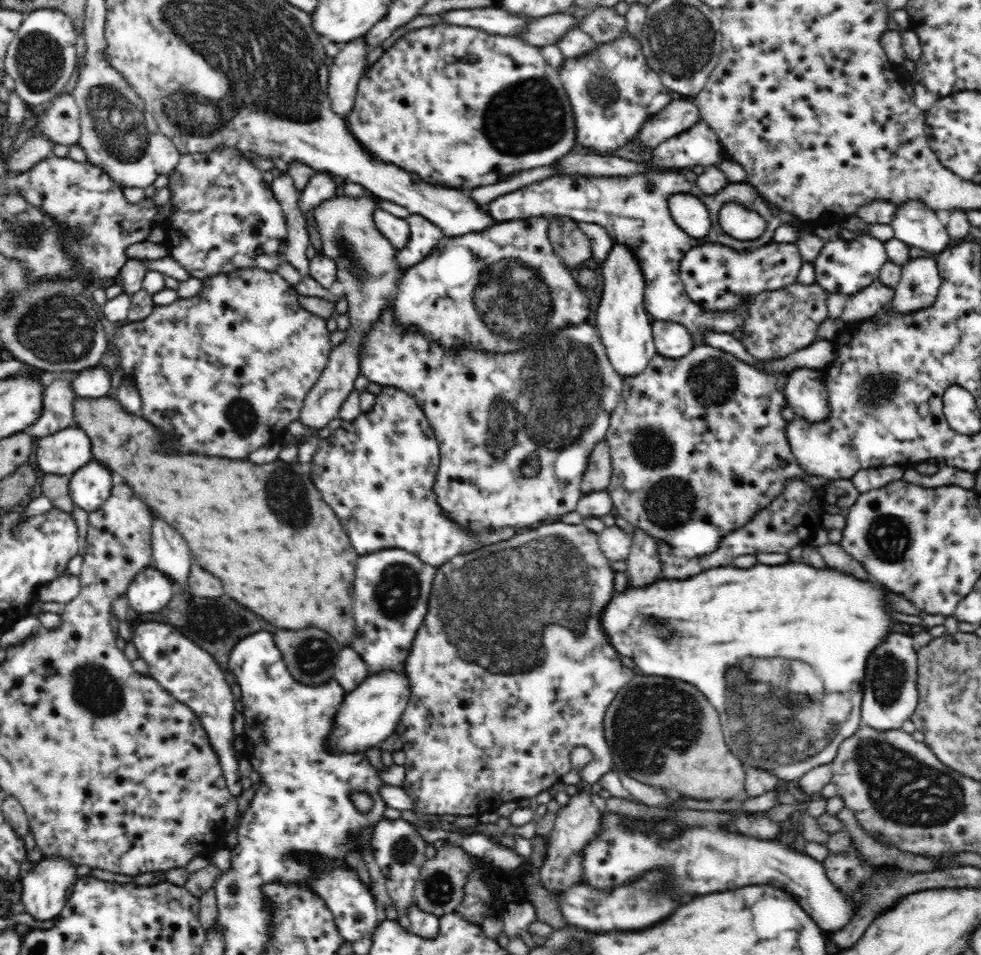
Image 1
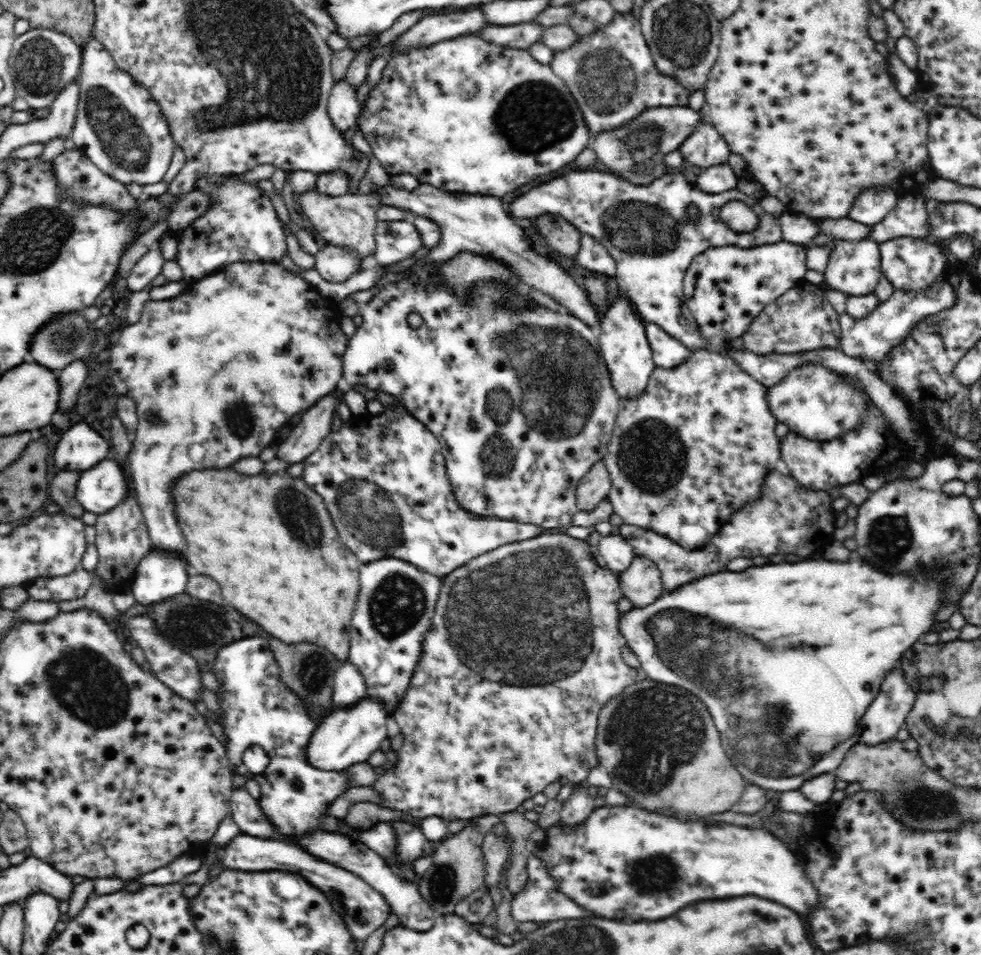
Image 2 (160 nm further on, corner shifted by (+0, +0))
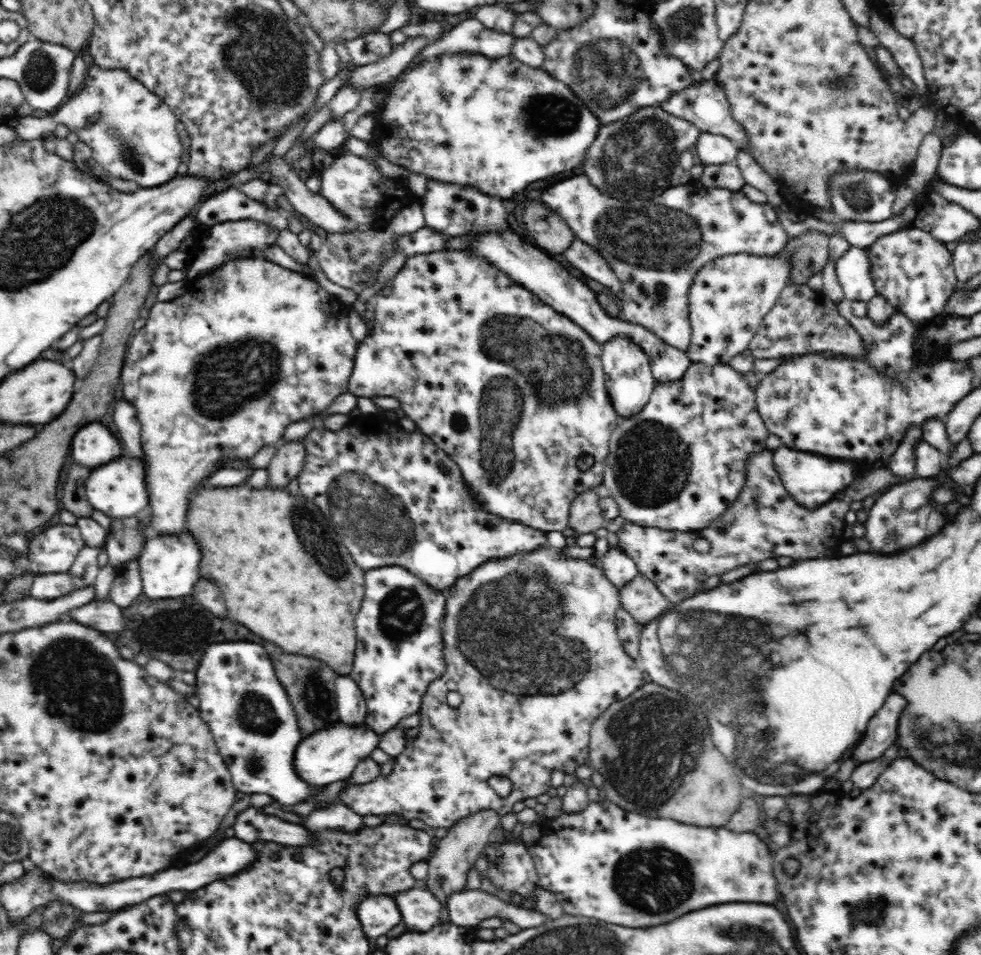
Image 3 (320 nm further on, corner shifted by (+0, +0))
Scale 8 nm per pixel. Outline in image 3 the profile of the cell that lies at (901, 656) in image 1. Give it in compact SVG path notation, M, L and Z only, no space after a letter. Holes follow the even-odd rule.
M892 694L892 696L886 698L886 704L874 714L872 722L868 722L868 730L863 735L862 744L858 744L852 750L852 759L858 761L858 763L868 763L868 758L880 759L884 755L884 752L897 742L898 716L904 710L904 706L906 706L906 700L902 696L898 696L898 694Z

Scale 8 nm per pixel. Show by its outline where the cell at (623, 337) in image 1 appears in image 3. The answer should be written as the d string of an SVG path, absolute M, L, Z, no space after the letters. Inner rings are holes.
M616 336L602 344L601 363L606 376L606 389L618 418L630 418L638 414L648 404L657 384L648 355L627 336Z

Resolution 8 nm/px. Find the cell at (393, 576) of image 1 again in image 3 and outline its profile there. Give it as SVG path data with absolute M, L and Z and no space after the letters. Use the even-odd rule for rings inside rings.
M384 566L366 572L366 596L362 608L356 616L356 658L349 676L360 687L367 706L365 725L382 735L397 728L406 716L418 714L422 696L430 682L444 676L444 639L442 639L442 620L447 597L442 590L432 588L415 574L401 566Z

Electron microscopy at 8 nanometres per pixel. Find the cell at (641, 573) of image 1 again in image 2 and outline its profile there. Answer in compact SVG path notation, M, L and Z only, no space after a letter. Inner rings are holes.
M635 556L632 564L626 570L619 574L619 581L623 596L628 598L636 608L644 608L652 604L656 598L660 598L662 592L662 579L660 569L645 556Z

